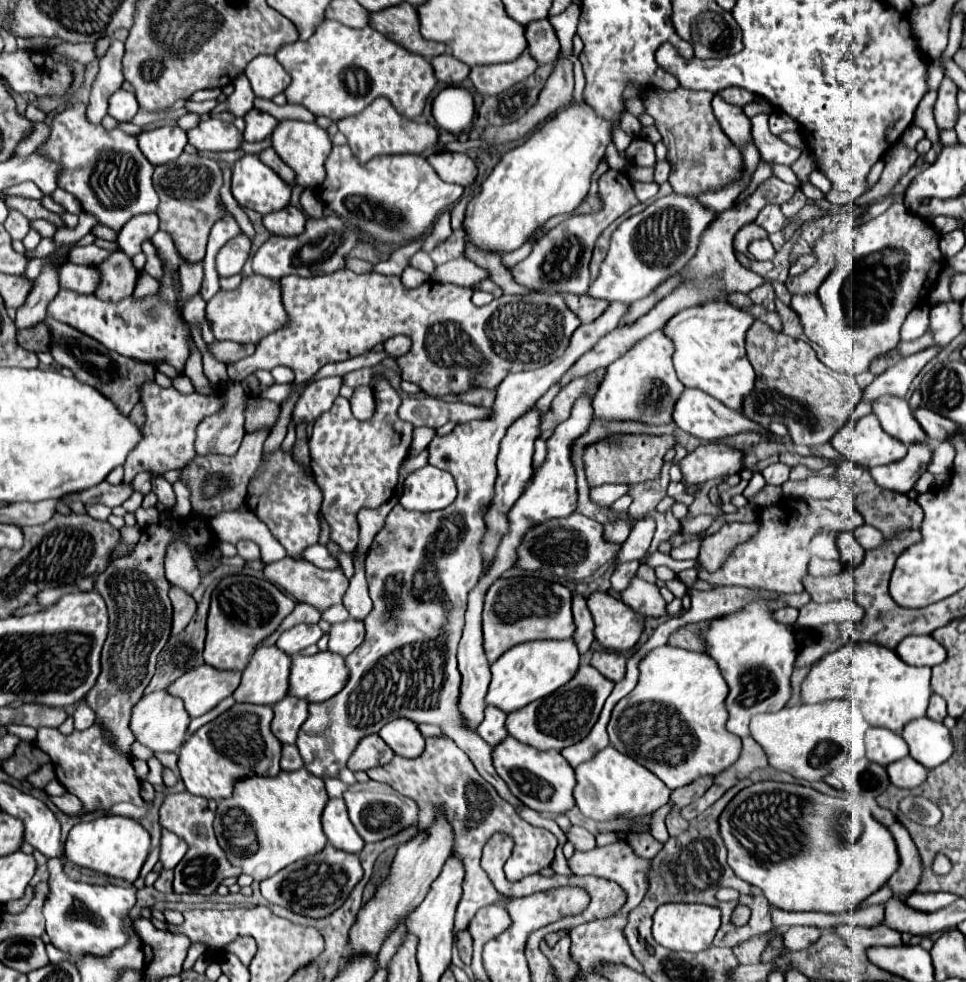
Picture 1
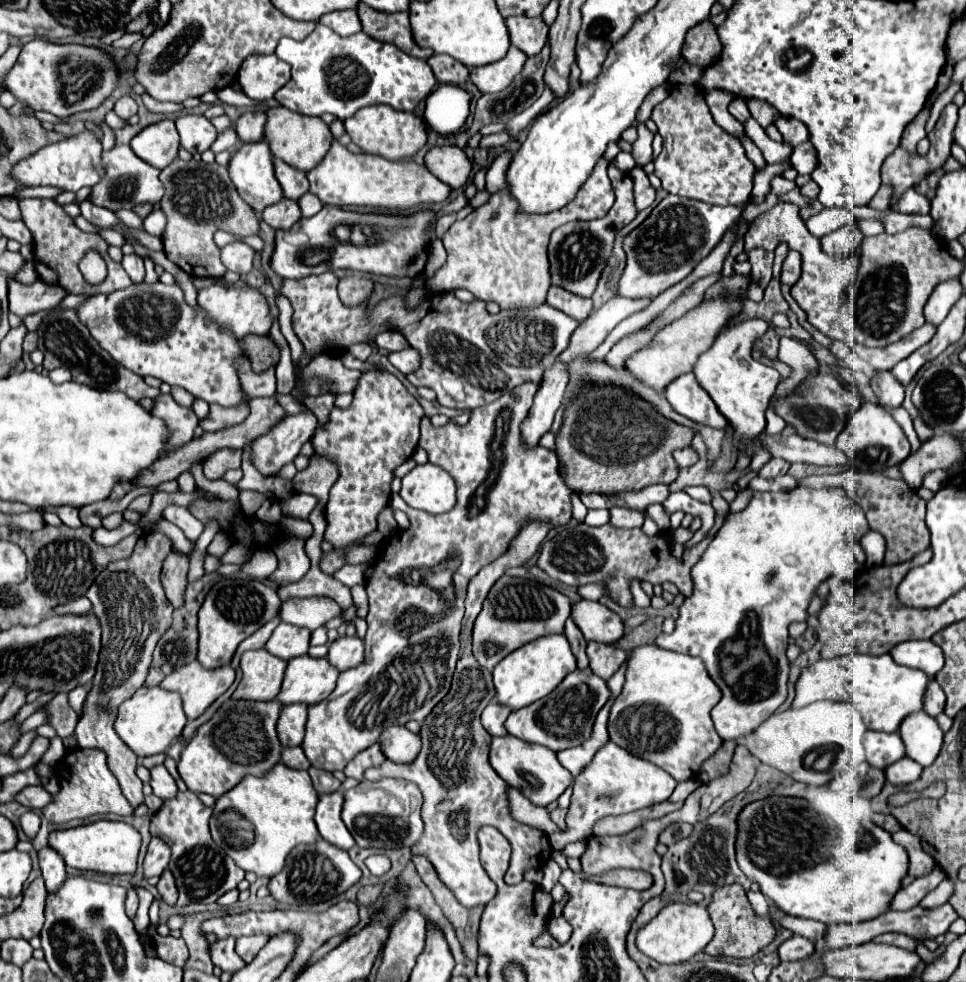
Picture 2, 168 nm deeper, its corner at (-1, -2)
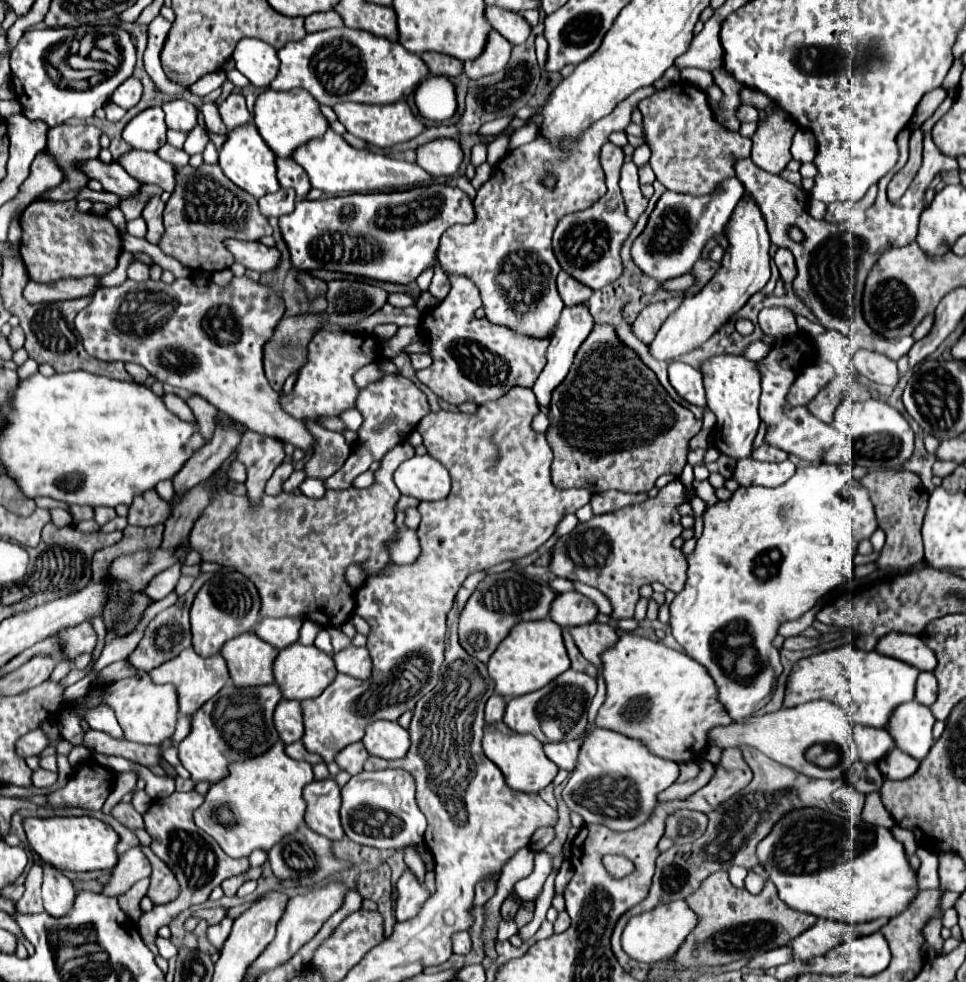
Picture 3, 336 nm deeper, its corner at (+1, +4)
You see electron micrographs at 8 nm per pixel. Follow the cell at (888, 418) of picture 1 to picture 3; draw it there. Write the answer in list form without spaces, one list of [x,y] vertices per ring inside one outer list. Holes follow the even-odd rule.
[[[858,350],[854,356],[854,366],[858,374],[866,376],[870,382],[896,386],[898,382],[898,368],[896,362],[888,356],[872,350]]]

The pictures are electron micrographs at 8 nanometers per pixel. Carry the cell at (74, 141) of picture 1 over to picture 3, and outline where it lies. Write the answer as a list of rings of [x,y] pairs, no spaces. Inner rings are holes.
[[[130,150],[122,156],[124,170],[142,184],[158,184],[166,192],[174,192],[176,186],[176,166],[164,162],[154,152]]]

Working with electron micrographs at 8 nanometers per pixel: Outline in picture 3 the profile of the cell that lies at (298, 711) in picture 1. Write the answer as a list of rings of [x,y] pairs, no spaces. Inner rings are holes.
[[[280,700],[274,710],[274,724],[284,744],[292,744],[302,738],[302,710],[298,700]]]

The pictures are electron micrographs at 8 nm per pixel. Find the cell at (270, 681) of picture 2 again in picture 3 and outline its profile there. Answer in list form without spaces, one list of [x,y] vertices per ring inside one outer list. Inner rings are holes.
[[[244,632],[226,642],[220,650],[228,664],[234,686],[262,686],[272,684],[272,662],[278,648],[260,640],[254,632]]]

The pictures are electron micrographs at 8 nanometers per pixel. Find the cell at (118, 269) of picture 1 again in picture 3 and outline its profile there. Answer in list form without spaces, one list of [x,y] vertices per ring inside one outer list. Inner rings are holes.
[[[34,200],[20,216],[20,254],[30,280],[50,284],[62,278],[104,276],[112,272],[122,254],[122,236],[106,216],[78,212],[76,200]]]

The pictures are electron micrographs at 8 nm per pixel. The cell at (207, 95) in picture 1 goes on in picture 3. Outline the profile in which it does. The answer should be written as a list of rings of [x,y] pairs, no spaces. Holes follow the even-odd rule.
[[[98,158],[96,160],[88,160],[82,170],[90,176],[90,178],[98,178],[104,186],[106,192],[116,194],[120,200],[128,200],[128,198],[136,198],[140,194],[140,182],[136,182],[136,178],[132,178],[122,166],[108,166],[102,164]]]

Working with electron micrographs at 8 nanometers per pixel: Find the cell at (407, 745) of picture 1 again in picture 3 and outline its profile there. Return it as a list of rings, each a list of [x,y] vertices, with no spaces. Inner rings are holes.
[[[378,720],[366,726],[362,744],[366,744],[370,756],[394,760],[406,756],[406,750],[410,748],[410,738],[408,732],[398,722]]]

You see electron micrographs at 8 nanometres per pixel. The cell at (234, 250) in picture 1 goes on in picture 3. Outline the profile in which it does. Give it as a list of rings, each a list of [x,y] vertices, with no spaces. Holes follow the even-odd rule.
[[[226,240],[226,248],[234,256],[238,264],[248,270],[268,272],[280,266],[282,254],[278,248],[264,246],[262,242],[242,242],[242,240]]]

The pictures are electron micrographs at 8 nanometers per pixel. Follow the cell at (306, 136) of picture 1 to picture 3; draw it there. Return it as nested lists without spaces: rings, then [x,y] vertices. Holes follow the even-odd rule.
[[[270,88],[264,90],[254,104],[254,124],[270,150],[280,158],[292,156],[298,146],[310,142],[312,138],[320,138],[328,130],[328,120],[322,116],[320,104],[314,102],[314,98],[302,88],[288,92],[274,92]]]

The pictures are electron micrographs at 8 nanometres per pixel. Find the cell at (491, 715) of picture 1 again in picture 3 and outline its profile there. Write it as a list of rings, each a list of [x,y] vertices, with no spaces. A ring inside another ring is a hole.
[[[494,694],[488,702],[486,702],[486,722],[502,722],[504,718],[504,708],[506,708],[506,698]]]

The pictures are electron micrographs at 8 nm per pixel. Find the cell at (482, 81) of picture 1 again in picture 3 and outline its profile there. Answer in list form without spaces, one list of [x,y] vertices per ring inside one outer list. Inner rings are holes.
[[[490,32],[490,38],[486,40],[486,46],[482,50],[482,54],[476,60],[466,60],[464,62],[464,72],[468,78],[476,80],[488,74],[494,74],[498,70],[502,70],[508,64],[510,58],[510,50],[512,44],[500,36],[498,32]]]

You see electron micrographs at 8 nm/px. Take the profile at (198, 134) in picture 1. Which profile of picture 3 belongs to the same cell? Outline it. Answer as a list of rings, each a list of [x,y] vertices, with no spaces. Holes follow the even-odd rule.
[[[170,100],[162,104],[162,110],[166,114],[166,126],[172,130],[182,130],[182,132],[190,132],[196,126],[196,118],[198,112],[196,108],[186,102],[186,100]]]

